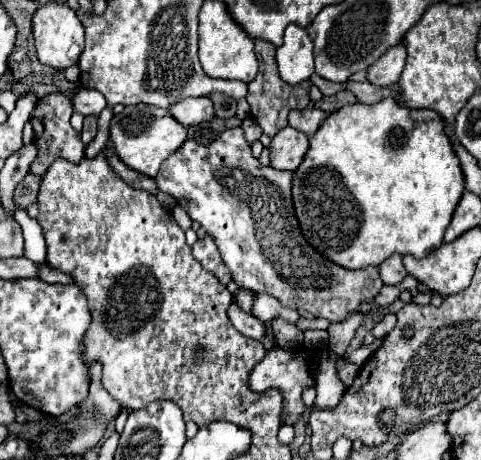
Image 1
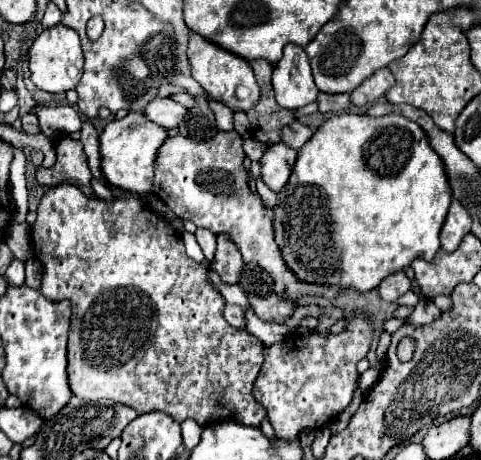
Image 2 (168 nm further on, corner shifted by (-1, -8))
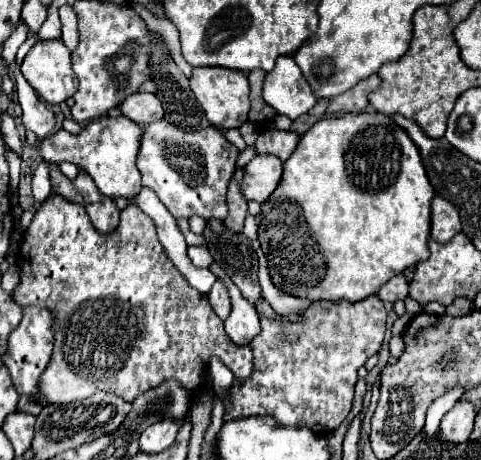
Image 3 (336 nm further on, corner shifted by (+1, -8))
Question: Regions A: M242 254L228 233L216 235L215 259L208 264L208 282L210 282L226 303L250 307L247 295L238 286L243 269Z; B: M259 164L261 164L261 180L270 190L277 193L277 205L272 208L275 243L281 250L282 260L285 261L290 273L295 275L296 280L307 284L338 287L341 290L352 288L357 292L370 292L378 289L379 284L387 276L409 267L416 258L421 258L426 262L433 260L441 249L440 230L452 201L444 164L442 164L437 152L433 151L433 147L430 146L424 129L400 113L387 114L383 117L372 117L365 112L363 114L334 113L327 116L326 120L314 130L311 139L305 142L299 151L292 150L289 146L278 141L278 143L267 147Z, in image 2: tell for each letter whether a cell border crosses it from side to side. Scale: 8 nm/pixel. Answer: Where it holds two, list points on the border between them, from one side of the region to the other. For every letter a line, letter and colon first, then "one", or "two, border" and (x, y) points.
A: two, border (209, 270), (215, 271), (227, 283), (237, 284)
B: two, border (297, 151), (290, 175), (278, 193)

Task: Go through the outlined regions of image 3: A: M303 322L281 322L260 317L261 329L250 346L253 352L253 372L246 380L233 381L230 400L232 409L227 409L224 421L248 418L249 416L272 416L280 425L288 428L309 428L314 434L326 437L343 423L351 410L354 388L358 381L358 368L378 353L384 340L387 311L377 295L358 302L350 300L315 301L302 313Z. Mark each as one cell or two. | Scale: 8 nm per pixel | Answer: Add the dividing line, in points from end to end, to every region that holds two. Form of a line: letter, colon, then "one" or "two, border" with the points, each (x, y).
A: one

